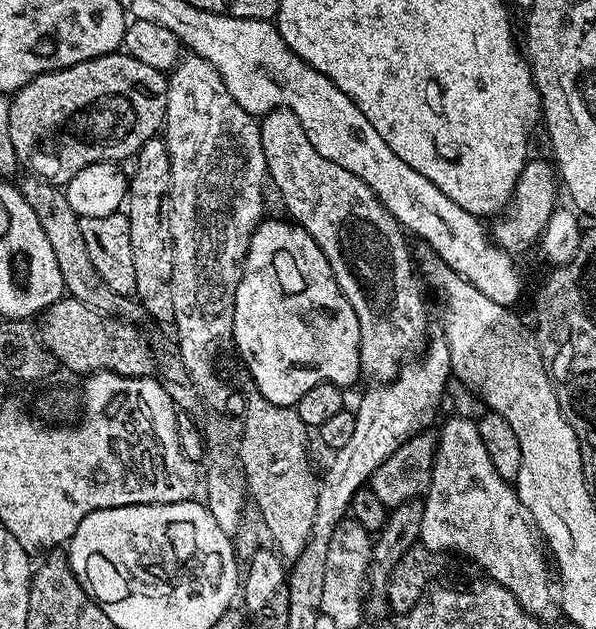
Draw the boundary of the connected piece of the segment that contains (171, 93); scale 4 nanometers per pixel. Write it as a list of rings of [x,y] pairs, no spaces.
[[[188,55],[188,58],[185,56],[177,62],[168,77],[168,98],[166,99],[166,115],[164,116],[164,124],[162,126],[162,136],[164,142],[168,145],[168,154],[172,164],[170,227],[172,228],[172,238],[174,239],[174,279],[172,280],[172,286],[174,287],[174,319],[172,320],[172,325],[174,330],[176,329],[177,342],[175,341],[175,344],[178,346],[182,359],[186,363],[186,371],[190,375],[192,385],[200,392],[207,408],[209,405],[212,409],[224,409],[228,405],[228,393],[224,390],[224,385],[220,382],[219,375],[216,374],[216,365],[212,362],[212,357],[218,356],[224,348],[229,348],[232,345],[234,295],[238,291],[242,262],[245,255],[248,254],[250,239],[265,216],[264,181],[266,185],[269,176],[266,155],[260,142],[260,122],[253,114],[248,113],[242,107],[238,107],[238,103],[234,103],[234,95],[230,95],[230,91],[226,91],[226,83],[222,83],[222,75],[218,75],[218,71],[214,71],[214,67],[210,67],[210,63],[206,63],[206,59],[195,55]]]

